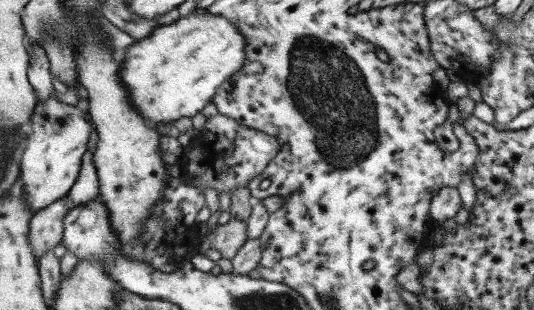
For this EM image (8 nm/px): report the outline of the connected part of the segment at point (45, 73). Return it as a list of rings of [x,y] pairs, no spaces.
[[[38,44],[30,47],[31,65],[29,70],[29,80],[36,94],[38,94],[39,102],[46,102],[54,97],[54,76],[50,66],[50,58],[48,54],[42,50]]]

